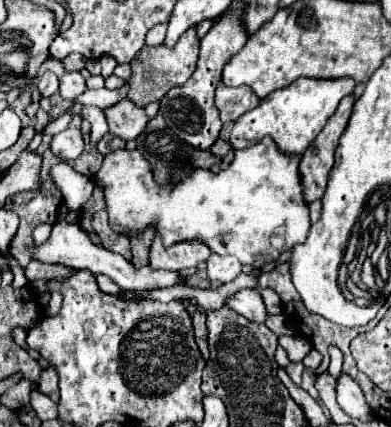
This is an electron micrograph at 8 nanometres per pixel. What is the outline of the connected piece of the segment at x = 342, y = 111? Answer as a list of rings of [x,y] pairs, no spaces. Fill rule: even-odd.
[[[348,95],[340,101],[336,113],[328,119],[326,127],[320,131],[320,135],[312,141],[312,145],[304,151],[300,159],[300,177],[302,177],[302,195],[304,201],[316,201],[324,195],[328,173],[334,165],[334,149],[340,139],[340,135],[346,129],[346,123],[350,119],[354,105],[354,97]]]

